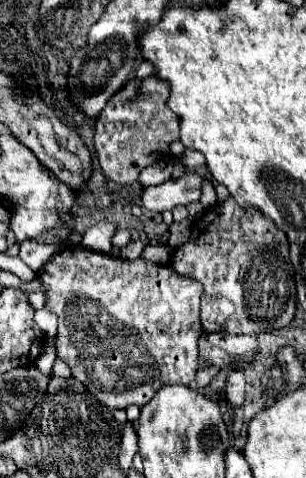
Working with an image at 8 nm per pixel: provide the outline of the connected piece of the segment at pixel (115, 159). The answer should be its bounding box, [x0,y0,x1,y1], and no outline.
[95,76,179,184]

